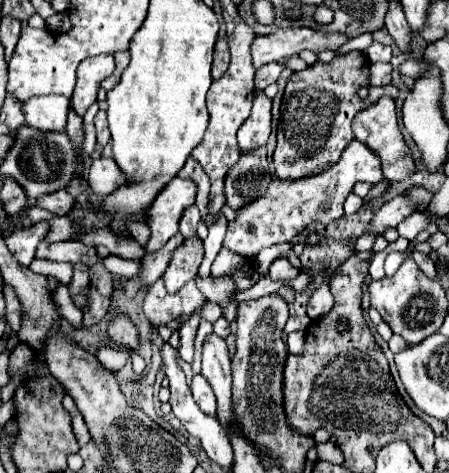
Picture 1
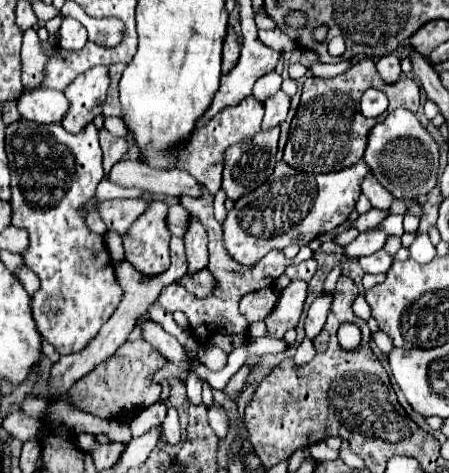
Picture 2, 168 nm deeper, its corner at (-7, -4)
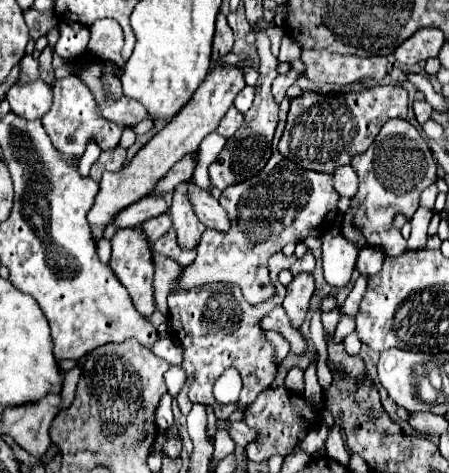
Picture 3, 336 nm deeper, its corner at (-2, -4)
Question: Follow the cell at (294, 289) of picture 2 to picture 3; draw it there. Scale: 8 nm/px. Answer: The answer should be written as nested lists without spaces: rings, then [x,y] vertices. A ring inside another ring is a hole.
[[[306,272],[296,274],[296,278],[288,286],[288,292],[286,292],[286,298],[284,298],[284,310],[290,316],[294,328],[298,328],[304,322],[312,294],[314,294],[312,274],[306,274]]]

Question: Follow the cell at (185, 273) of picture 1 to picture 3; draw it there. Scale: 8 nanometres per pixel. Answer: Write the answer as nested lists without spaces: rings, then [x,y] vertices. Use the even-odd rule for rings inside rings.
[[[182,182],[174,188],[170,218],[178,232],[178,244],[182,244],[184,248],[194,248],[194,246],[198,246],[200,236],[206,230],[206,226],[198,220],[194,208],[190,204],[190,198],[186,194],[186,188],[188,188],[188,182]]]

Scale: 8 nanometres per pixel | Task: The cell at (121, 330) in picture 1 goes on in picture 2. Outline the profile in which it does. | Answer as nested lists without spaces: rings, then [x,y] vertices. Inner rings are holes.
[[[143,338],[125,342],[113,356],[103,360],[93,372],[69,388],[69,400],[83,412],[91,412],[103,418],[115,418],[125,410],[141,410],[159,400],[161,386],[151,382],[151,374],[165,364],[165,358],[151,348]]]

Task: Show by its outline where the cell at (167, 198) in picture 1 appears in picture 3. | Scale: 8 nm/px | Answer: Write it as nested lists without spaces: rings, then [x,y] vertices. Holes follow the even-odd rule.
[[[140,228],[118,230],[112,238],[112,256],[110,256],[108,266],[118,276],[122,286],[128,290],[134,308],[138,312],[142,312],[144,316],[150,316],[156,310],[154,308],[154,288],[152,288],[154,264],[152,264],[152,252],[150,252],[150,244],[148,244],[146,234]]]

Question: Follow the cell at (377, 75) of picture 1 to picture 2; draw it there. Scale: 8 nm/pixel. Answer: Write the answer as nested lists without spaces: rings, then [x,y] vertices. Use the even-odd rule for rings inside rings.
[[[387,54],[377,62],[377,70],[379,76],[387,82],[387,84],[395,84],[401,78],[401,66],[399,66],[401,58],[395,54]]]

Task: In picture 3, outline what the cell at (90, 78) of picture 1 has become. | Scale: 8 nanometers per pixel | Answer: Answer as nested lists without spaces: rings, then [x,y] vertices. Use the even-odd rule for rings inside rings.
[[[66,76],[62,80],[56,80],[52,94],[54,94],[54,102],[52,102],[50,112],[46,112],[46,116],[42,118],[42,124],[46,128],[46,134],[52,140],[54,148],[58,148],[58,152],[62,152],[62,156],[66,156],[66,160],[74,160],[76,154],[80,154],[80,158],[82,158],[84,152],[78,152],[78,150],[84,150],[88,140],[94,140],[102,150],[110,150],[110,148],[118,146],[124,126],[108,122],[98,116],[94,96],[76,76]]]

